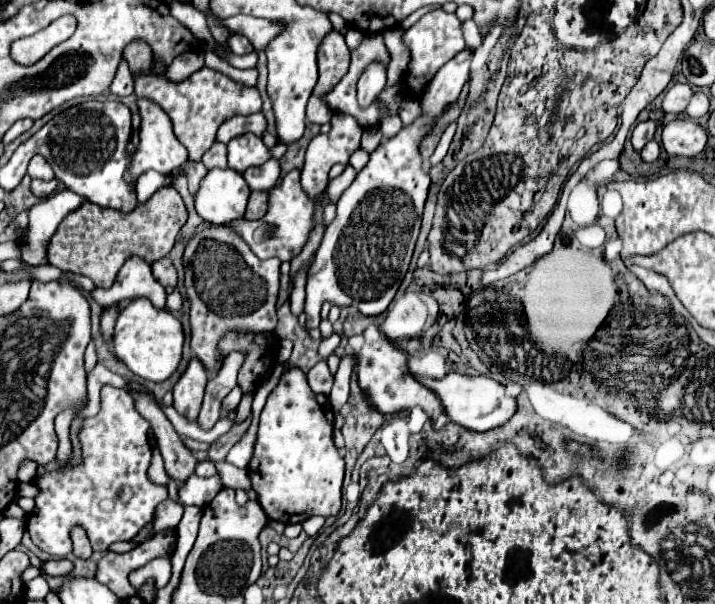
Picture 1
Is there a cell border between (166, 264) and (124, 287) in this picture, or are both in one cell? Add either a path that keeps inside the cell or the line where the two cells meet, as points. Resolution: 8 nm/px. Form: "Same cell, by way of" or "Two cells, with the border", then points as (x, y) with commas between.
Two cells, with the border (151, 264), (151, 270), (154, 279), (156, 279), (156, 281), (160, 285), (162, 285), (162, 287), (165, 288)

